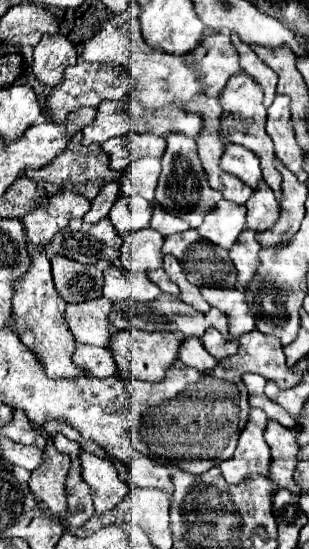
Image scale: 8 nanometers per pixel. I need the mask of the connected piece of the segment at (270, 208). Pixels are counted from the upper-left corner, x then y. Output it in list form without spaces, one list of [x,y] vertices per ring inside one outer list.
[[[260,184],[260,188],[254,190],[246,202],[246,210],[246,228],[256,234],[270,230],[280,216],[280,206],[274,200],[274,192],[266,184]]]

